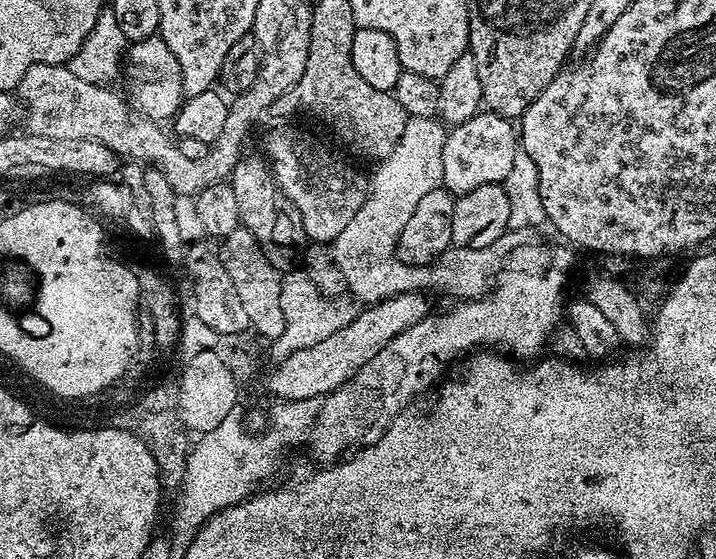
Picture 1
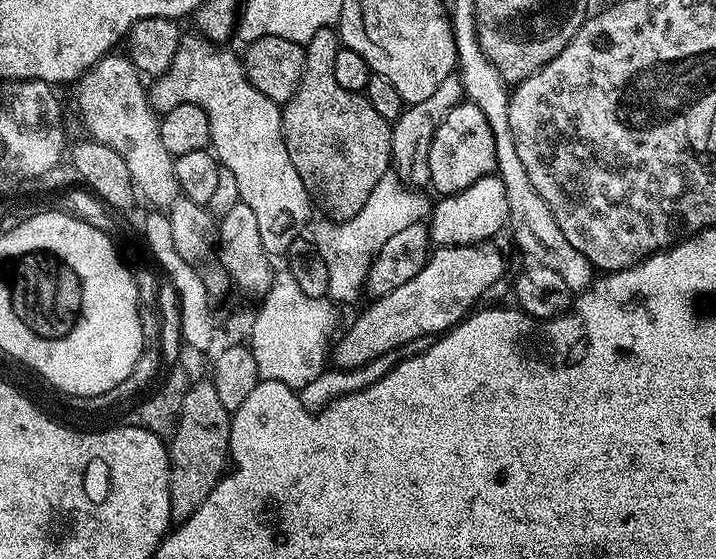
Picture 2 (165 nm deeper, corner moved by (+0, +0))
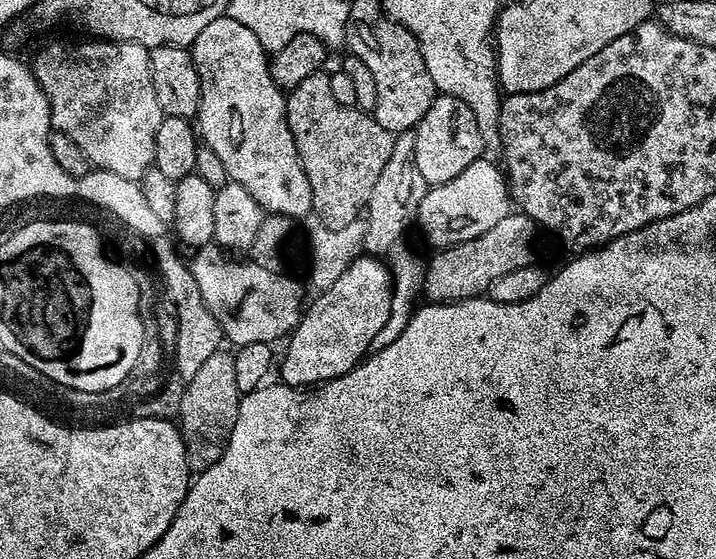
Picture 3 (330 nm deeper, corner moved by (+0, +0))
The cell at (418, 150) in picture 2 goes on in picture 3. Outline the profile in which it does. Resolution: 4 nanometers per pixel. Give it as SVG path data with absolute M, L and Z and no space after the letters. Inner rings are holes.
M415 131L402 132L396 136L394 150L390 154L390 162L386 162L386 167L382 169L382 175L370 194L366 209L366 236L371 247L373 244L376 248L389 247L388 249L391 249L403 237L400 235L411 224L413 227L414 221L417 219L422 206L422 198L427 194L430 185L426 182L426 178L422 178L418 166L412 161L415 141Z

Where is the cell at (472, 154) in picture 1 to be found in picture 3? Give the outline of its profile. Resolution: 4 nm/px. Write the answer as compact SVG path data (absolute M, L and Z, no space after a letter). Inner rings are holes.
M437 95L430 110L426 110L423 118L416 123L414 131L416 141L412 161L430 186L445 184L450 182L450 178L458 178L458 174L462 174L466 166L481 159L486 152L484 139L478 130L478 118L474 118L474 110L470 110L466 102L453 96Z

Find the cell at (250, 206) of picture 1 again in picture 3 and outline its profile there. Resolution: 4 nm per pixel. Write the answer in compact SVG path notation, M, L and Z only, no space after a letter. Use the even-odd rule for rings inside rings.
M225 14L207 24L190 46L190 51L200 79L200 109L195 114L199 139L207 148L214 150L218 158L222 158L222 166L228 168L229 177L234 178L235 183L246 186L265 213L293 218L307 217L312 212L310 182L306 178L306 170L302 170L294 138L288 129L285 93L270 74L270 56L257 35L249 27L242 26Z

